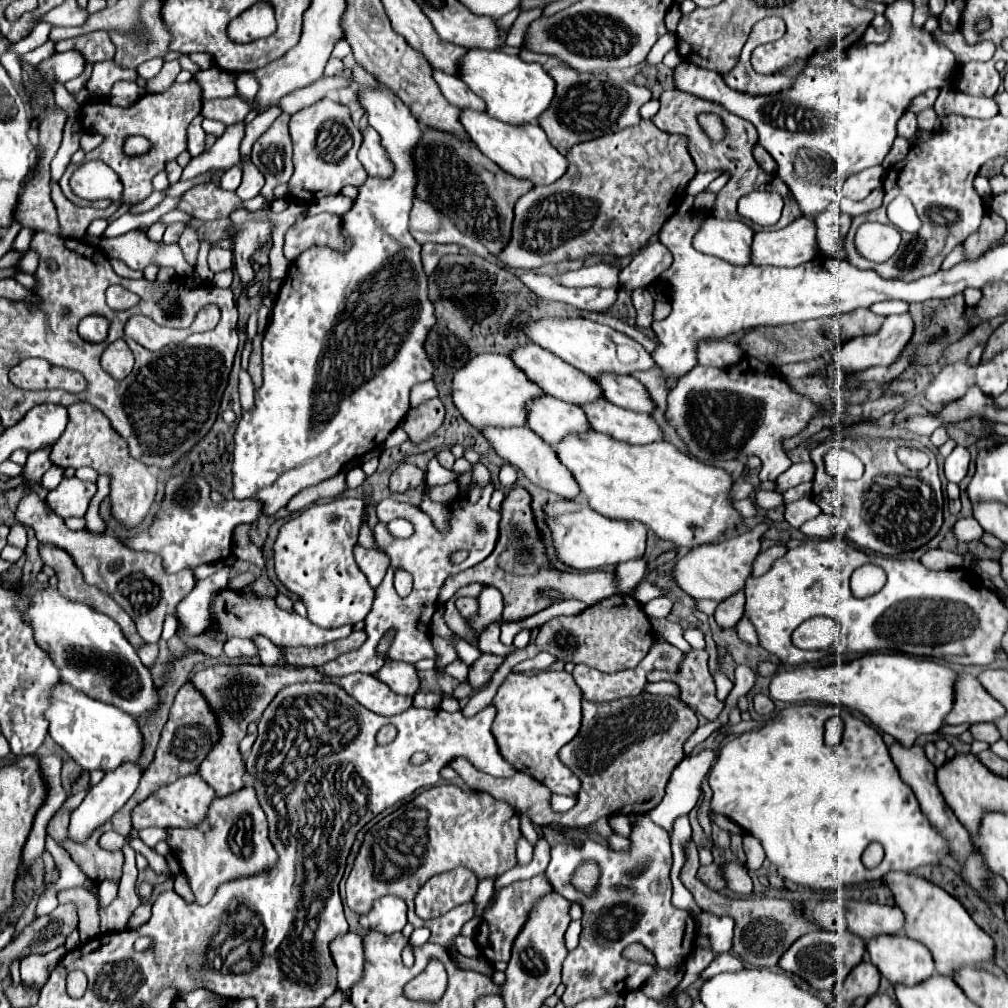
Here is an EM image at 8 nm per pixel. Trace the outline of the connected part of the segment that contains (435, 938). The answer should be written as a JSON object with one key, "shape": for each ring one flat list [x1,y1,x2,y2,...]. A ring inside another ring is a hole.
{"shape":[[453,783,433,785,367,831,345,883,347,905,363,915,379,897,397,895,409,907,409,923,413,927,429,927,429,942,455,953,453,937,459,935,463,923,475,917,475,903,459,905,447,915,423,921,413,911,415,893,429,877,455,867,471,869,479,881,503,875,517,865,515,847,521,835,519,815,507,803,493,799,489,793,465,791]]}

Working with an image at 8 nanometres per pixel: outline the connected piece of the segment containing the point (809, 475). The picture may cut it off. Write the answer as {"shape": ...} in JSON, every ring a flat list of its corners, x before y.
{"shape":[[795,463,791,465,779,479,777,479,777,491,785,491,789,487,795,487,799,483,805,483,805,481,813,481,813,475,815,475,815,467,811,463]]}

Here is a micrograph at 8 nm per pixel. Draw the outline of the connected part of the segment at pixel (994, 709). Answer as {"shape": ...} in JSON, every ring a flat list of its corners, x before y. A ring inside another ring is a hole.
{"shape":[[961,675,957,681,957,697,951,713,947,715,947,725,963,725,963,723,993,723,997,717,1005,715,1005,707,997,703,973,675]]}

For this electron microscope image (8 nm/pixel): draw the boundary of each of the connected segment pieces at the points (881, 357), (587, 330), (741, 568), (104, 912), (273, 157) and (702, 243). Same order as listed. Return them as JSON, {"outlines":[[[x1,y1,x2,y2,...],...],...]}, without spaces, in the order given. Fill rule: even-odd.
{"outlines":[[[907,313,889,315,889,317,885,317,879,331,875,331,871,335,859,335,859,337,849,339,845,345,839,347,839,353,831,353,827,361,835,369,849,371,849,375,853,375,853,371,867,371,869,367,887,367,899,357,901,349,907,345,911,335,913,335,913,319]],[[541,319,537,323,531,323,525,327,525,333,531,337,533,343,541,345,543,349,555,353,575,369,583,371,591,379,599,379,601,375,615,373,615,375,631,375,633,371,649,371,655,367,653,357,627,335,621,335,619,331,613,331,607,325,595,323,591,319]],[[759,523,745,533,739,533,729,539,723,539,719,543,703,545,703,547,689,551,675,563,673,575,675,575,677,585,695,599,711,599,717,603,735,595,737,591,741,591,745,587,745,581,751,577,755,557,761,551,761,535,765,529,767,529,767,525]],[[123,845,123,855,125,865,119,883,119,895,111,905,99,910,101,933,125,931,131,915,141,905,141,897,137,895,137,867,133,847]],[[281,113,271,127,255,141,251,161,253,165,265,175,265,187,261,189,261,195,271,203,275,199,273,189,281,183,287,183,293,175,293,163,291,163,291,137,287,131,289,115]],[[707,217,693,245,707,255,725,259,731,265,749,265,753,229,741,221,723,221]]]}

